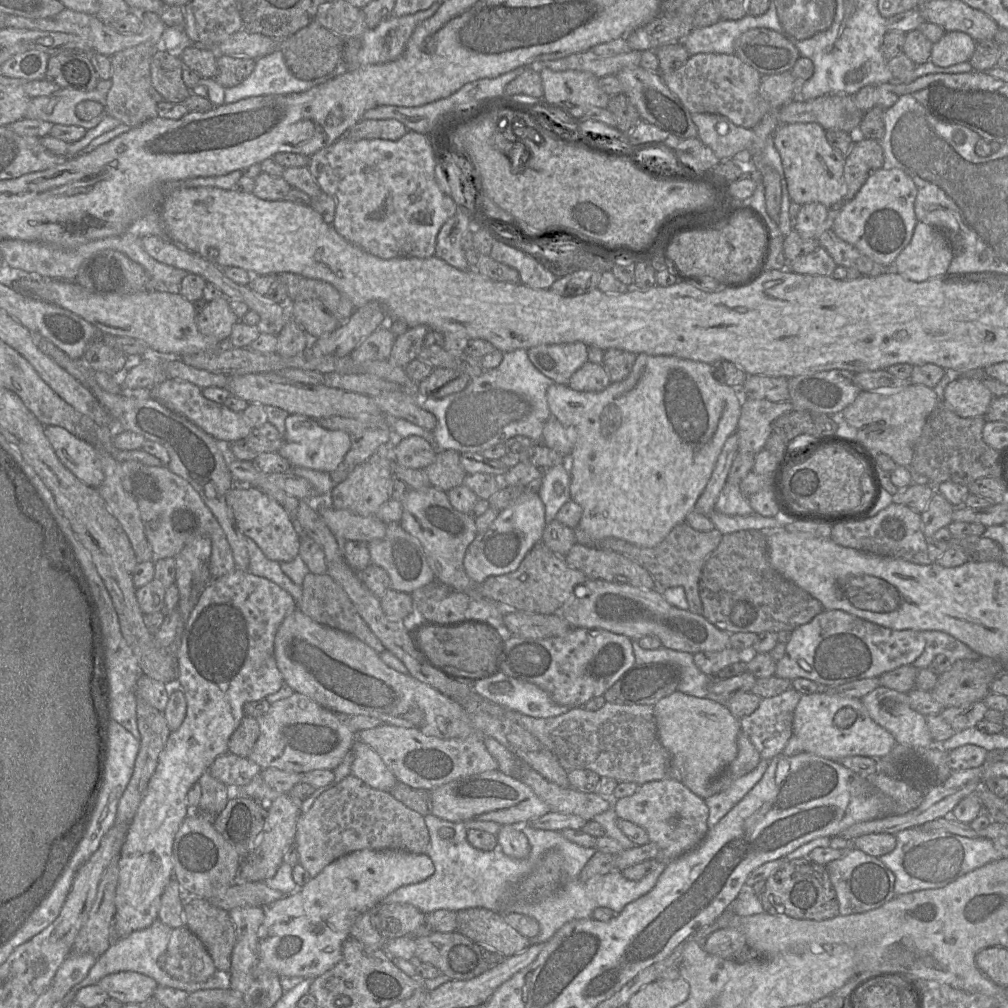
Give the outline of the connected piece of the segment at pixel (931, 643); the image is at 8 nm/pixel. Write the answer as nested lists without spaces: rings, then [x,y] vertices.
[[[934,630],[922,632],[926,646],[922,654],[912,663],[917,669],[928,668],[933,659],[943,654],[952,662],[958,660],[978,660],[982,656],[953,636]]]

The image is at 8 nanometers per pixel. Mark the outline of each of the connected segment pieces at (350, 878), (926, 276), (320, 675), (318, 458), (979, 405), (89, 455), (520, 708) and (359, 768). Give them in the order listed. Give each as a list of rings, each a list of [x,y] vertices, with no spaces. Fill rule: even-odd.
[[[363,849],[334,860],[304,886],[265,908],[259,939],[261,964],[280,977],[314,979],[322,975],[341,960],[342,944],[350,937],[350,929],[357,916],[380,904],[399,887],[424,881],[434,870],[434,864],[426,853],[414,854],[402,850]]]
[[[918,221],[910,243],[897,256],[892,269],[908,280],[923,282],[947,274],[953,258],[946,232]]]
[[[298,608],[280,624],[274,656],[285,684],[337,714],[371,716],[382,724],[415,728],[441,739],[467,737],[475,731],[468,713],[457,701],[388,667],[379,653],[358,638],[319,624]]]
[[[289,414],[285,420],[286,431],[280,439],[278,453],[292,467],[304,467],[331,473],[341,466],[345,455],[351,448],[351,437],[341,430],[327,430],[318,421],[300,414]]]
[[[956,377],[944,392],[944,405],[962,418],[985,416],[993,399],[985,385],[966,377]]]
[[[45,427],[46,436],[60,461],[79,480],[97,488],[104,480],[98,448],[68,430],[57,427]]]
[[[500,671],[480,679],[466,679],[464,682],[481,697],[527,716],[548,718],[570,710],[569,706],[556,704],[546,691],[535,684],[509,677]]]
[[[358,739],[355,740],[351,750],[354,753],[351,774],[371,788],[389,792],[398,780],[378,753]]]

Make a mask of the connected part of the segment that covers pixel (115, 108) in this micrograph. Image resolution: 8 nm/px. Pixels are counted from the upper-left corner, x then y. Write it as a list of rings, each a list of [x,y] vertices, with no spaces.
[[[145,42],[122,50],[110,57],[112,85],[106,96],[107,114],[130,128],[158,116],[158,103],[150,95],[152,88],[150,63],[158,48],[158,45],[152,42]]]

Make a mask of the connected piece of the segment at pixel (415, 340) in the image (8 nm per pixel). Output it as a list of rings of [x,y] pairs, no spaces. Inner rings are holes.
[[[425,325],[408,328],[405,333],[396,338],[388,362],[405,368],[411,361],[417,359],[424,338],[430,331]]]

